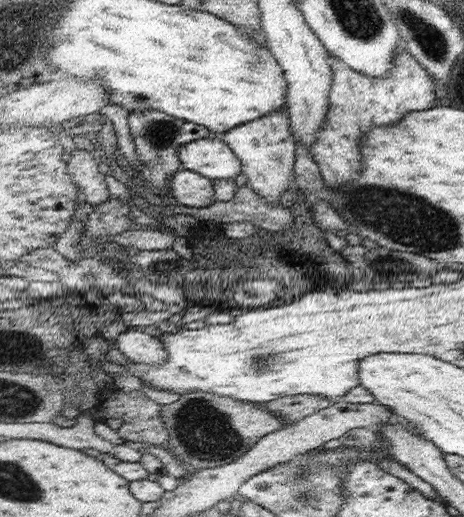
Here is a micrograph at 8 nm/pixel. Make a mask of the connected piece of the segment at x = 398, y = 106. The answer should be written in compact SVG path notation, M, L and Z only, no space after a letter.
M404 44L396 52L395 68L384 77L374 77L354 69L342 58L332 55L334 70L333 106L328 114L323 132L313 148L315 158L322 168L327 188L341 186L357 180L363 172L361 138L375 126L399 124L407 112L427 110L435 102L435 86L428 70L407 50Z

